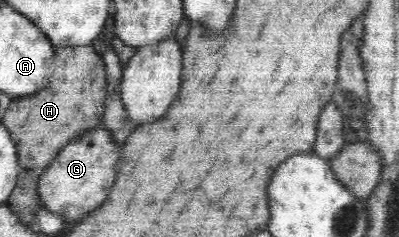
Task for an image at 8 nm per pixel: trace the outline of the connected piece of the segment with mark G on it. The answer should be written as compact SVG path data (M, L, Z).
M104 126L96 128L96 132L88 132L72 140L60 150L44 174L39 172L37 194L40 194L40 202L64 220L86 218L86 212L98 208L104 202L104 196L108 196L108 188L112 188L112 176L116 176L116 172L112 172L112 164L116 164L120 150Z

